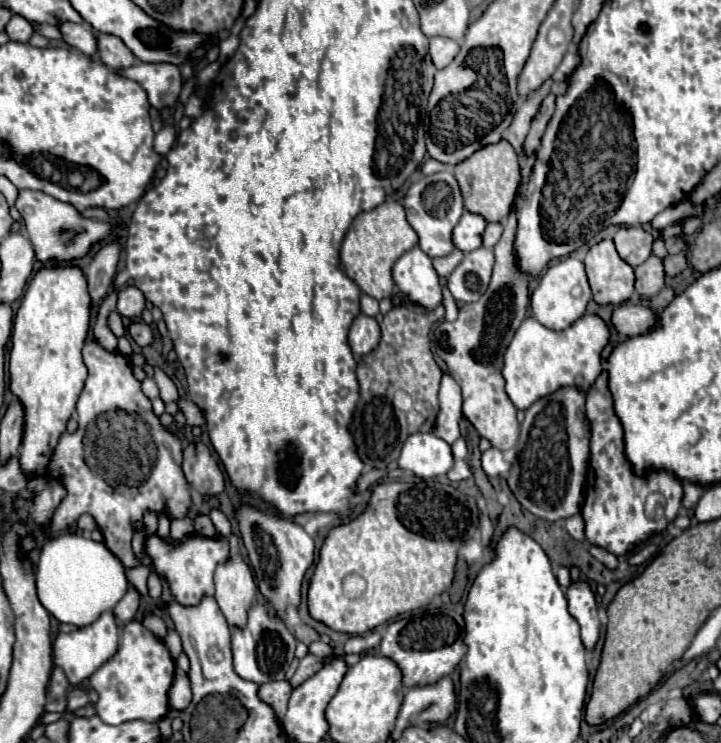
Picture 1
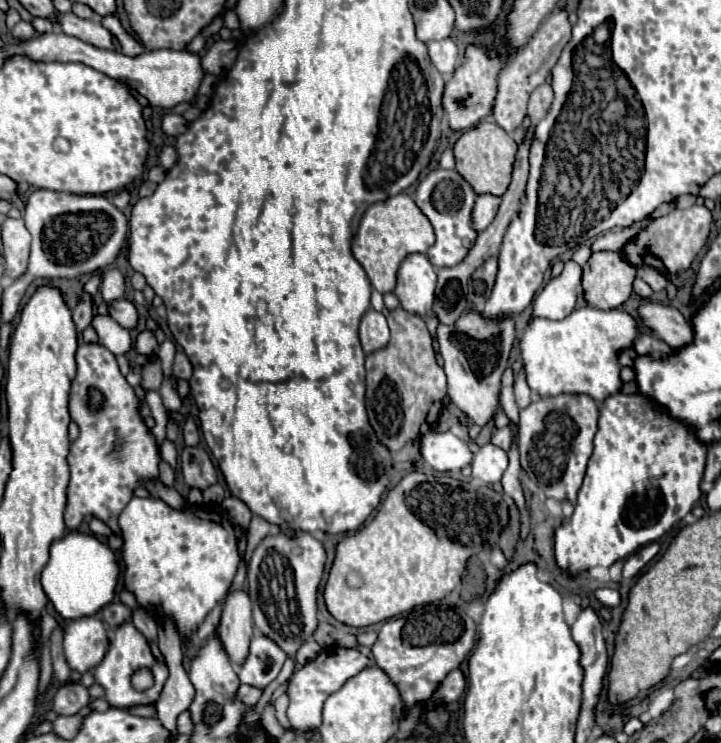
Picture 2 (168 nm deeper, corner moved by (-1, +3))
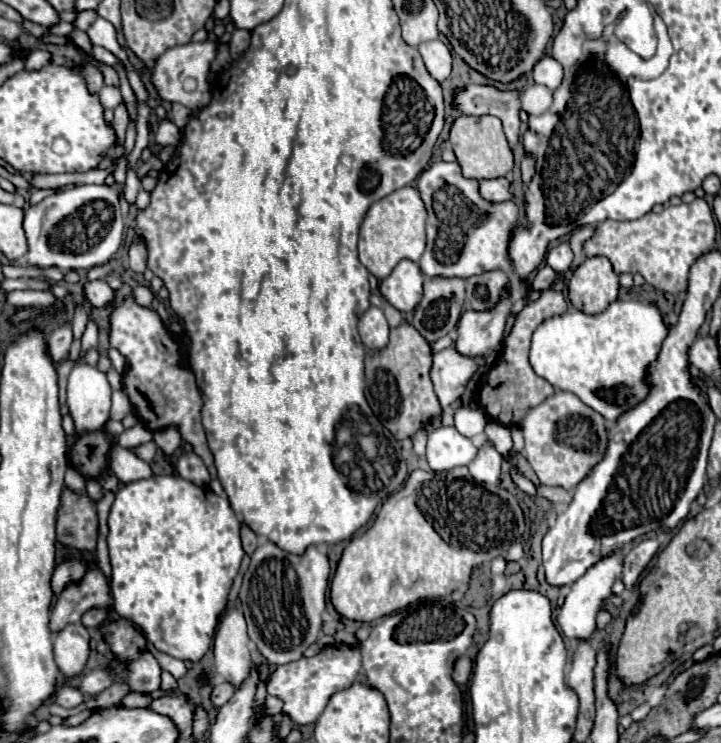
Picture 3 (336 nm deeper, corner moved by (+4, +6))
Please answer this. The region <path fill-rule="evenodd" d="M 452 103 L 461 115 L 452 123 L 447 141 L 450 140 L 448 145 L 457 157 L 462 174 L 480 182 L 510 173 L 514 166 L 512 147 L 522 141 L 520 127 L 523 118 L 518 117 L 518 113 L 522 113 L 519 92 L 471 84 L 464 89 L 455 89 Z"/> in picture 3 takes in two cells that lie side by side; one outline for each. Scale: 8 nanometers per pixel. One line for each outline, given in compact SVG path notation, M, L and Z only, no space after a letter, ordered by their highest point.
M471 84L464 89L455 89L452 103L461 115L498 117L511 148L522 141L520 127L523 118L518 117L518 113L522 113L519 92Z
M460 115L452 123L447 141L462 168L462 174L469 179L491 179L506 176L512 171L514 157L511 145L505 137L502 121L493 115Z

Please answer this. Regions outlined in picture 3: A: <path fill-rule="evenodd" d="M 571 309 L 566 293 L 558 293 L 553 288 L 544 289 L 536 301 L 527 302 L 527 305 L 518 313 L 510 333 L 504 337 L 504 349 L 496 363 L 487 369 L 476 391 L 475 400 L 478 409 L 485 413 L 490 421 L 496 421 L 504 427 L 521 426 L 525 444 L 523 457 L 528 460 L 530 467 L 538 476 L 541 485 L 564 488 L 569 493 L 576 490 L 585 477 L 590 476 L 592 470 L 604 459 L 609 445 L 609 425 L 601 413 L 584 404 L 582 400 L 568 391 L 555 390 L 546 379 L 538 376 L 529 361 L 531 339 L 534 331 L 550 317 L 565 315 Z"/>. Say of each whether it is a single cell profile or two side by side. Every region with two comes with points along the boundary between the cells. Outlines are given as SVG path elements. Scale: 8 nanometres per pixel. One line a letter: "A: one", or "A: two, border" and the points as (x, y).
A: two, border (555, 390), (525, 415), (520, 423), (521, 425)

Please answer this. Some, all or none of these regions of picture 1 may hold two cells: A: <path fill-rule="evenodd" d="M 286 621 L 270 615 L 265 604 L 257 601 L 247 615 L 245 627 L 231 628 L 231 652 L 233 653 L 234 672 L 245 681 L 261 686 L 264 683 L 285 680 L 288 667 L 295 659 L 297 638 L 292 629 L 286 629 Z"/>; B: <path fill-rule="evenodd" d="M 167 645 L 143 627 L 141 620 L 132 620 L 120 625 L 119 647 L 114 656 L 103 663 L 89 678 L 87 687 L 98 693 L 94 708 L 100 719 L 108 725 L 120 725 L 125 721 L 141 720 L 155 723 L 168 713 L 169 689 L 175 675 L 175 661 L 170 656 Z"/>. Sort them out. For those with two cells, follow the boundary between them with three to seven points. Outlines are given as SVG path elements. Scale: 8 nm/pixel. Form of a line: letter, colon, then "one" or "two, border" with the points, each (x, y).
A: one
B: one

